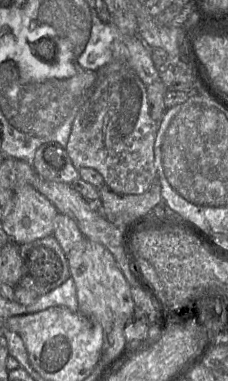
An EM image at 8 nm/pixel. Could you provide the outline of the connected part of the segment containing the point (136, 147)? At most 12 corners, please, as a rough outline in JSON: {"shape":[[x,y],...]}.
{"shape":[[131,68],[79,109],[65,149],[118,193],[158,178],[160,122]]}

